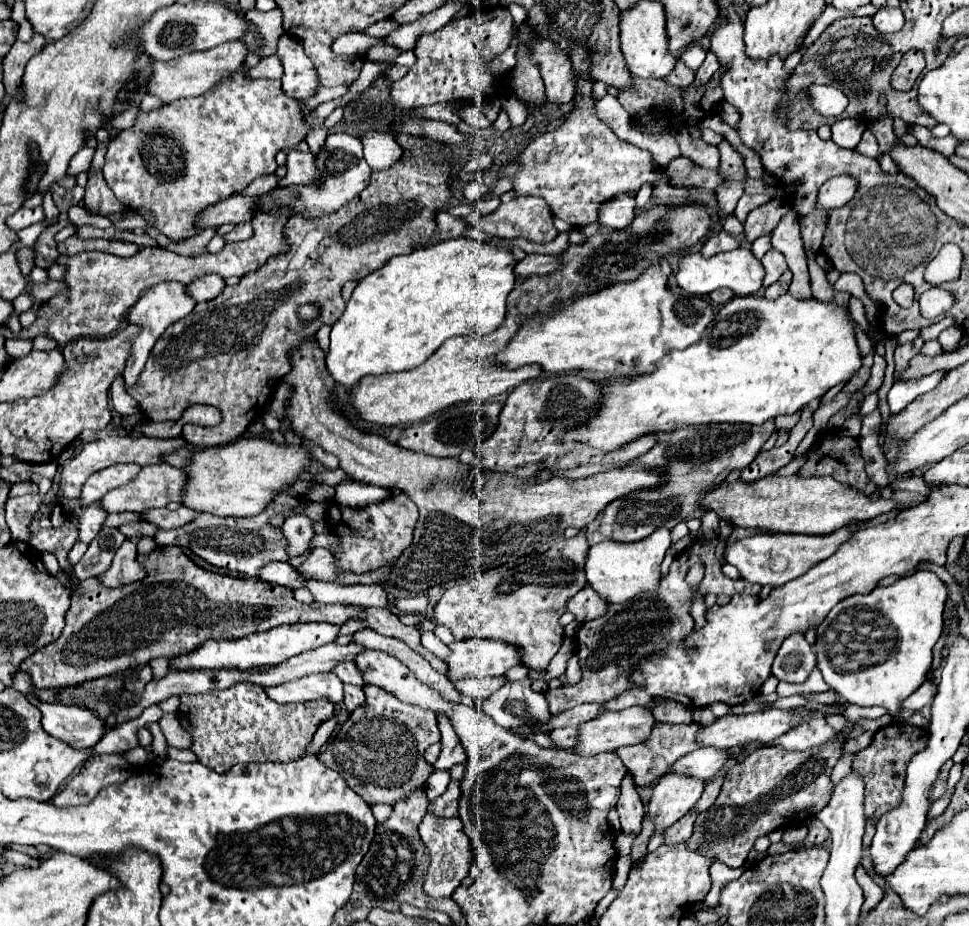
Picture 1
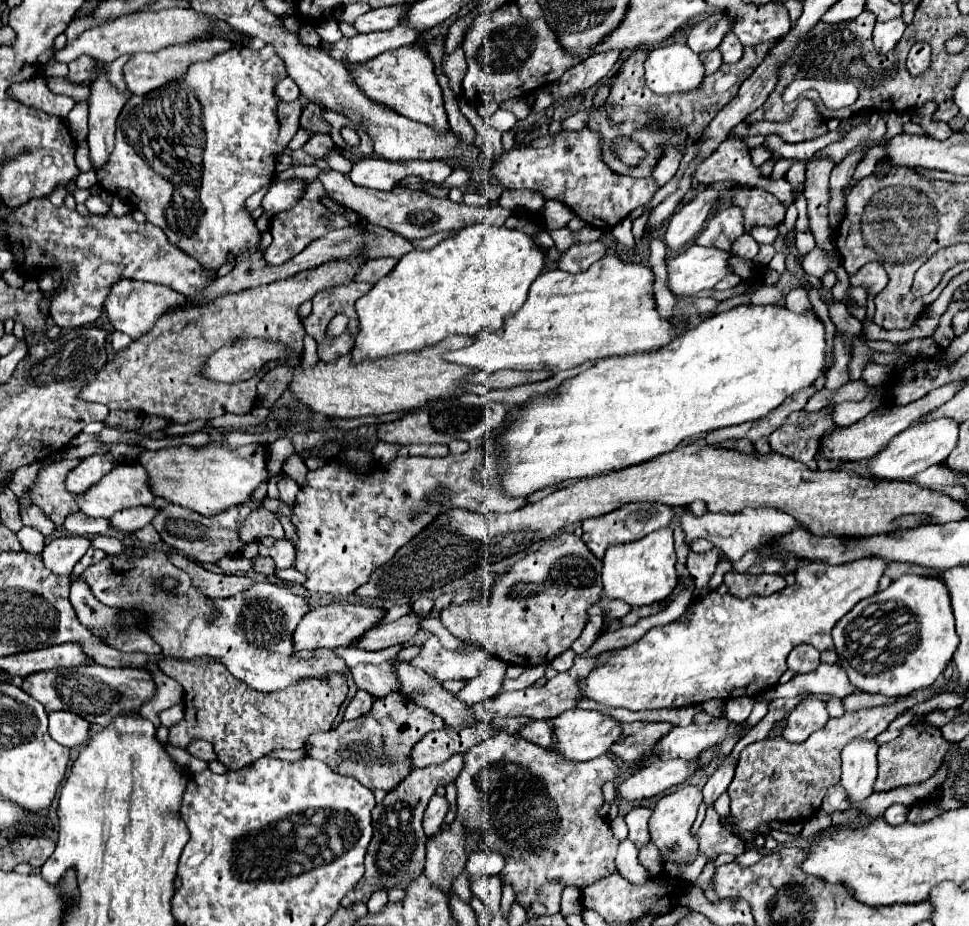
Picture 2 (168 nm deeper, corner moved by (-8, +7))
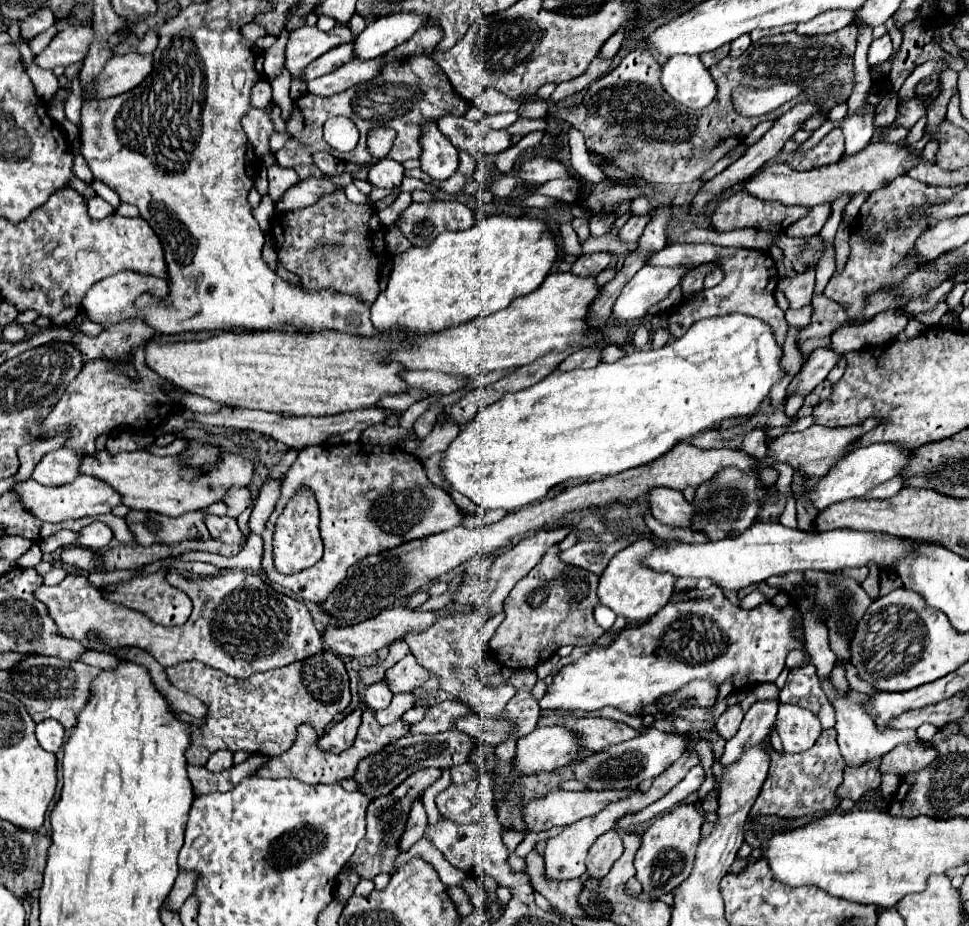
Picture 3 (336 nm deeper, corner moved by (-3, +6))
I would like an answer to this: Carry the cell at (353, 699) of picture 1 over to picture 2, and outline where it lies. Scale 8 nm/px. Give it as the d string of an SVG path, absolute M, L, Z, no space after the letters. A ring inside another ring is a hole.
M358 689L358 693L356 693L354 699L350 701L350 705L346 707L346 715L344 715L344 719L356 719L356 717L368 713L370 707L372 707L372 701L374 701L374 699L368 697L368 693L364 693L362 689Z

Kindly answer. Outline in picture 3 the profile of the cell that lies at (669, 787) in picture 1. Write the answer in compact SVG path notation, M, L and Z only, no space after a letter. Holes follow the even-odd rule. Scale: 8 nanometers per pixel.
M681 804L663 818L657 818L643 834L641 848L635 854L635 878L641 882L643 892L651 894L653 900L671 894L691 874L695 850L701 838L701 826L703 816L697 812L697 808L693 804Z

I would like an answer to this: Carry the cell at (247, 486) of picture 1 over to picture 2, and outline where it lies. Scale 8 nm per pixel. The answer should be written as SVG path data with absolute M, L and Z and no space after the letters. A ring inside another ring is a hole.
M208 443L204 447L178 445L158 451L146 451L144 455L140 455L138 463L148 469L152 491L158 497L212 517L216 513L224 513L224 509L248 503L248 499L252 499L254 489L260 483L266 483L270 477L266 457L266 443L250 443L236 449L228 445Z

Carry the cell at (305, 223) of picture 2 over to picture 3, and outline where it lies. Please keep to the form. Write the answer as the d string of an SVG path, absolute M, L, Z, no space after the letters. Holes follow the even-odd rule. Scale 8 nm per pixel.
M343 190L323 196L313 206L283 214L271 230L279 262L301 278L303 288L333 288L343 294L355 294L367 304L373 304L379 294L381 266L387 258L385 232L387 228L381 228L377 212L371 206L353 204Z

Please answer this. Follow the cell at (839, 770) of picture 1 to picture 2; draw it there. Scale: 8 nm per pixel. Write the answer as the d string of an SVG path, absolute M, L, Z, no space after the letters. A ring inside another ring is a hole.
M910 709L898 716L883 733L875 738L875 741L878 743L878 745L882 745L898 737L903 727L912 722L913 715L914 713Z

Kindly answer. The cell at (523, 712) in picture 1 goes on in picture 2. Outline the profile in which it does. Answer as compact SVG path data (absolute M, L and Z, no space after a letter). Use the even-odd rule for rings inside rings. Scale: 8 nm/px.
M488 659L484 671L476 679L468 681L468 685L458 693L458 699L468 705L476 705L488 697L496 697L502 691L506 668L507 663L501 659Z

